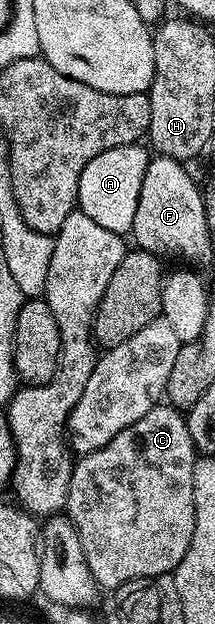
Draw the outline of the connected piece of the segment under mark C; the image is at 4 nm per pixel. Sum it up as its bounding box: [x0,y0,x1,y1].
[64,403,199,591]

